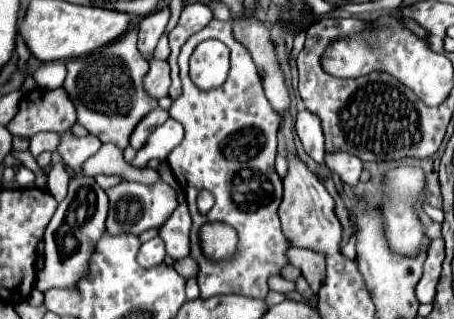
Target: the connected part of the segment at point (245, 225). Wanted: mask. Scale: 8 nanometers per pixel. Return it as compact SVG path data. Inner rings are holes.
M212 19L202 31L192 35L178 55L178 65L182 95L170 107L170 117L184 125L186 137L168 155L168 165L186 193L192 215L192 257L200 265L200 297L208 299L220 293L240 293L264 299L268 293L266 279L278 275L278 271L288 263L284 253L290 247L280 231L278 207L282 201L282 181L274 169L280 115L272 111L252 57L242 43L232 39L232 27L228 27L228 23ZM206 39L218 39L230 49L228 79L220 89L212 91L198 89L188 75L188 59L200 41ZM202 189L210 191L216 201L208 215L200 215L196 207L196 197ZM214 221L228 223L238 233L236 255L230 261L210 261L202 251L200 229L204 223Z

